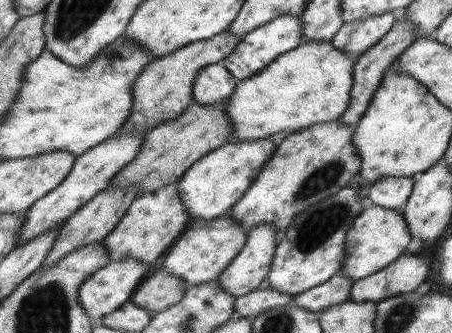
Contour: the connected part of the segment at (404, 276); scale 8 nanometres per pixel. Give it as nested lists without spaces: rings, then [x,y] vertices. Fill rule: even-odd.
[[[401,255],[377,273],[353,281],[352,301],[383,301],[417,289],[429,275],[429,259]]]

